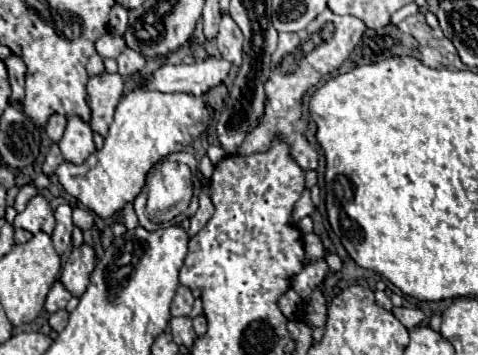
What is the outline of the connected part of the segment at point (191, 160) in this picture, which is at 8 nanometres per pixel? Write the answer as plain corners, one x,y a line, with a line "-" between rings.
171,153
171,155
167,155
163,161
184,163
189,166
191,171
198,171
197,160
193,157
193,155
191,155
191,153

